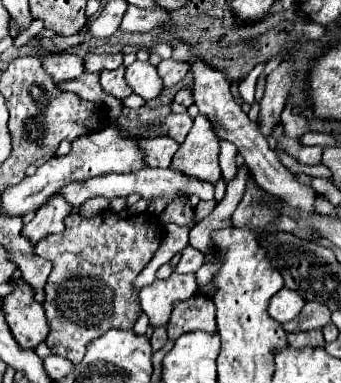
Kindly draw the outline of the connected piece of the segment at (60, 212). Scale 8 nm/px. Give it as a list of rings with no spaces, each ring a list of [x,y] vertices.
[[[53,197],[49,199],[41,209],[37,209],[37,215],[31,223],[27,223],[23,227],[23,235],[37,245],[43,237],[51,235],[51,233],[63,233],[65,225],[63,219],[71,213],[71,205],[67,205],[67,201],[63,197]]]

